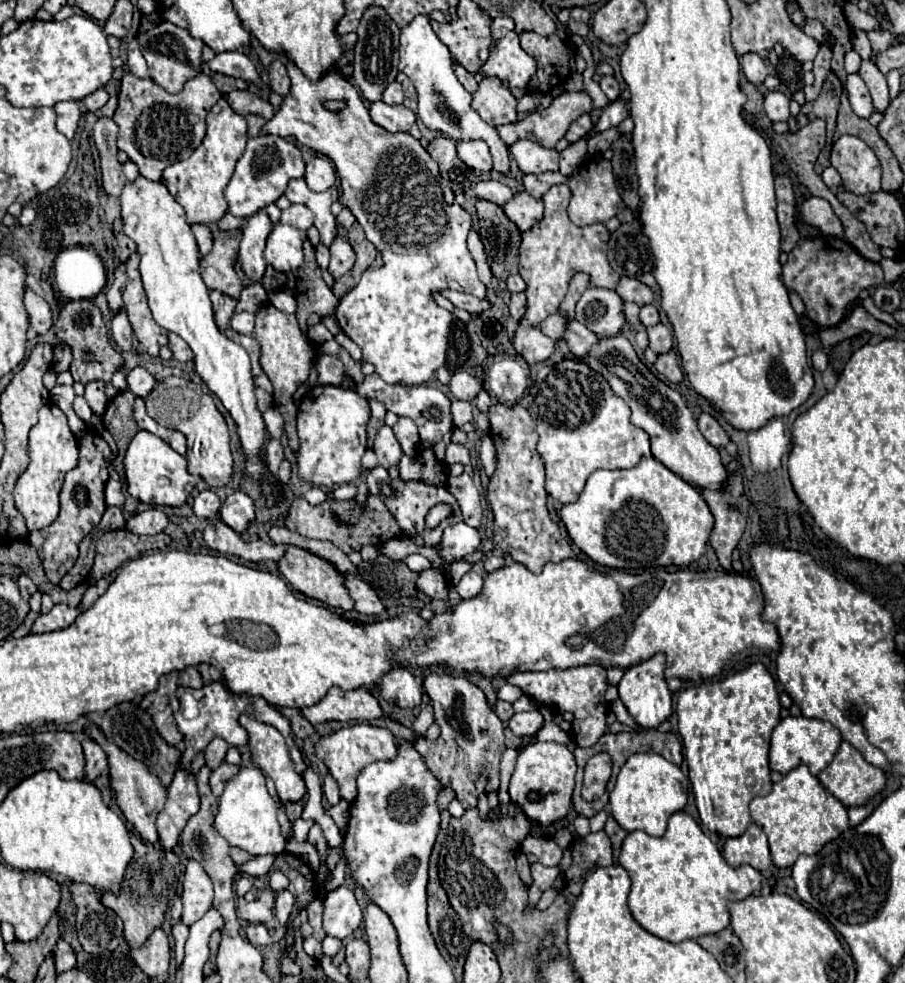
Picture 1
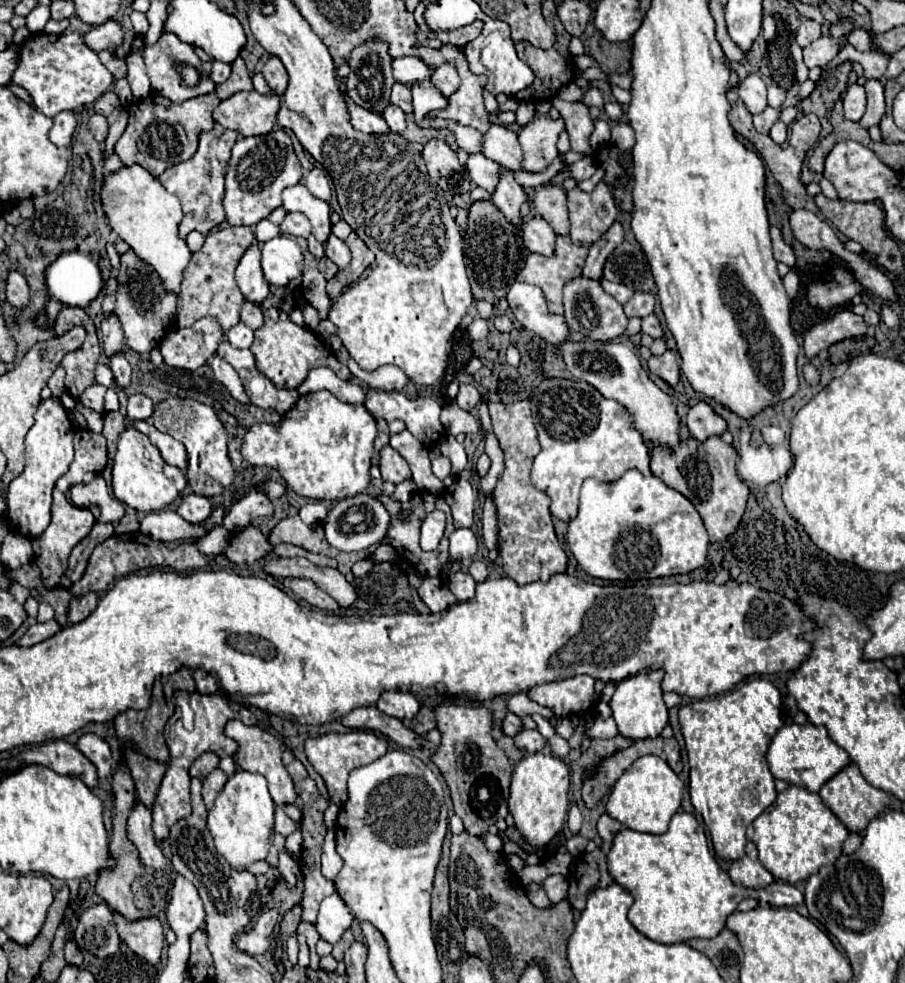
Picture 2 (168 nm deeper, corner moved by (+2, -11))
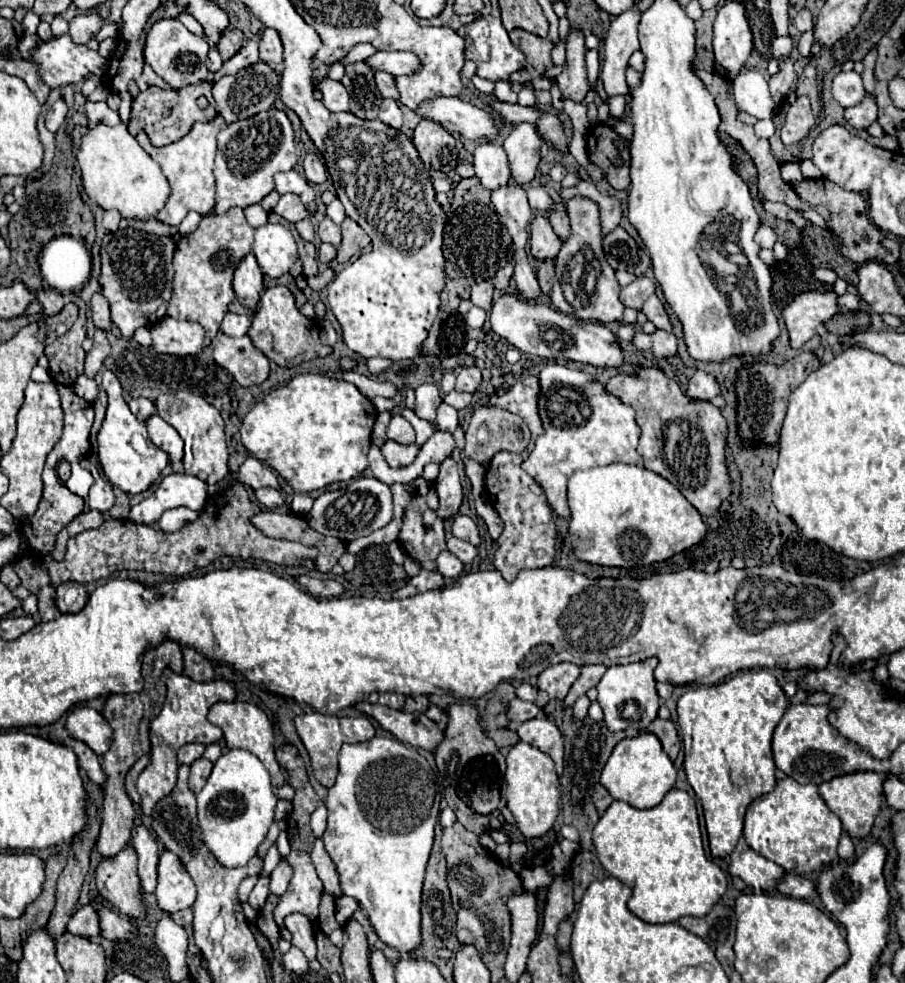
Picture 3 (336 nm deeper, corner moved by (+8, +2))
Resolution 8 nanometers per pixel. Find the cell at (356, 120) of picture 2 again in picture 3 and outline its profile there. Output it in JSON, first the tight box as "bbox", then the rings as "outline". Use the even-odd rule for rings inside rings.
{"bbox":[321,79,349,113],"outline":[[[325,79],[321,83],[321,91],[323,91],[323,103],[329,111],[335,111],[335,113],[349,111],[349,95],[339,81]]]}

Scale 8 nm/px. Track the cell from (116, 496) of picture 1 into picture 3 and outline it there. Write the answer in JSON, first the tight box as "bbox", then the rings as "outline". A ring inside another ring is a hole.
{"bbox":[85,463,115,513],"outline":[[[85,463],[85,465],[87,465],[87,469],[93,473],[93,477],[95,477],[95,485],[89,489],[87,503],[89,503],[91,509],[97,509],[97,511],[105,513],[105,511],[109,511],[109,509],[113,507],[113,503],[115,503],[113,489],[111,489],[111,485],[99,475],[99,471],[97,471],[97,467],[95,467],[93,463]]]}

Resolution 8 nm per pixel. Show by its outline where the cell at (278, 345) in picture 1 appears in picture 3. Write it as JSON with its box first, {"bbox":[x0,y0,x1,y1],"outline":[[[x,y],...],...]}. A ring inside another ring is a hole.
{"bbox":[249,287,333,367],"outline":[[[271,287],[261,295],[259,307],[253,315],[249,333],[253,345],[279,367],[297,367],[303,361],[311,361],[315,357],[327,357],[333,353],[329,345],[323,345],[319,339],[319,325],[313,319],[307,319],[295,307],[295,299],[287,287]]]}

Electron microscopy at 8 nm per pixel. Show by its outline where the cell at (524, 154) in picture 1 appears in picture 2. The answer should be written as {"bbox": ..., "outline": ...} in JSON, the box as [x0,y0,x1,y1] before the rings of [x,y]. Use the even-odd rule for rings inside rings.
{"bbox":[481,124,521,170],"outline":[[[491,124],[483,134],[481,154],[509,170],[521,170],[521,146],[517,142],[517,134],[503,124]]]}

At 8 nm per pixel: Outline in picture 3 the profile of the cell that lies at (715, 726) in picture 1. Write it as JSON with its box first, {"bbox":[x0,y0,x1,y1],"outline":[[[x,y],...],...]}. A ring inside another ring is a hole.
{"bbox":[677,669,789,857],"outline":[[[767,669],[741,671],[729,681],[723,681],[711,687],[689,689],[677,701],[679,733],[681,733],[683,749],[685,749],[685,773],[695,795],[701,799],[707,835],[709,835],[709,847],[713,857],[725,857],[735,849],[743,833],[743,817],[745,817],[747,805],[775,787],[775,763],[771,753],[771,737],[787,705],[789,703],[783,689],[779,687],[777,679]]]}

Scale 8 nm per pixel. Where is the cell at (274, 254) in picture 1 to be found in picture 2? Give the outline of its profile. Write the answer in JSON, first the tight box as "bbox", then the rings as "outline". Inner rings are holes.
{"bbox":[261,236,303,286],"outline":[[[277,236],[261,246],[261,266],[265,280],[273,286],[287,286],[303,272],[303,254],[289,236]]]}

